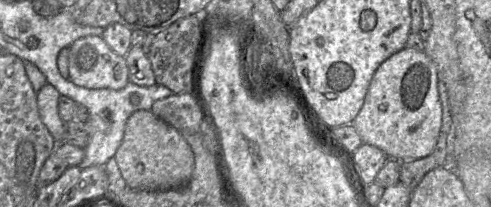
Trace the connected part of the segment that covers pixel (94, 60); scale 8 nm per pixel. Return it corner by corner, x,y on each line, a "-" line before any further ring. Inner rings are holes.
102,36
77,39
69,47
69,78
88,89
123,89
129,83
125,57
116,54

